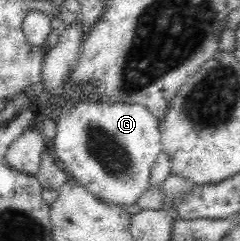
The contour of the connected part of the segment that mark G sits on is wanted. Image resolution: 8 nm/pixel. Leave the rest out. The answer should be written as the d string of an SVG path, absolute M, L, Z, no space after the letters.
M75 18L66 23L60 30L58 41L44 54L40 67L40 81L44 91L50 93L52 105L59 105L59 117L56 121L55 136L48 147L55 158L61 163L63 170L70 174L70 178L83 185L90 193L106 203L114 205L132 205L148 189L148 177L154 161L161 152L161 137L158 120L150 114L144 105L124 103L123 101L108 101L107 99L93 99L85 93L83 83L71 83L71 73L77 66L78 56L81 55L86 32L82 29L82 20Z

